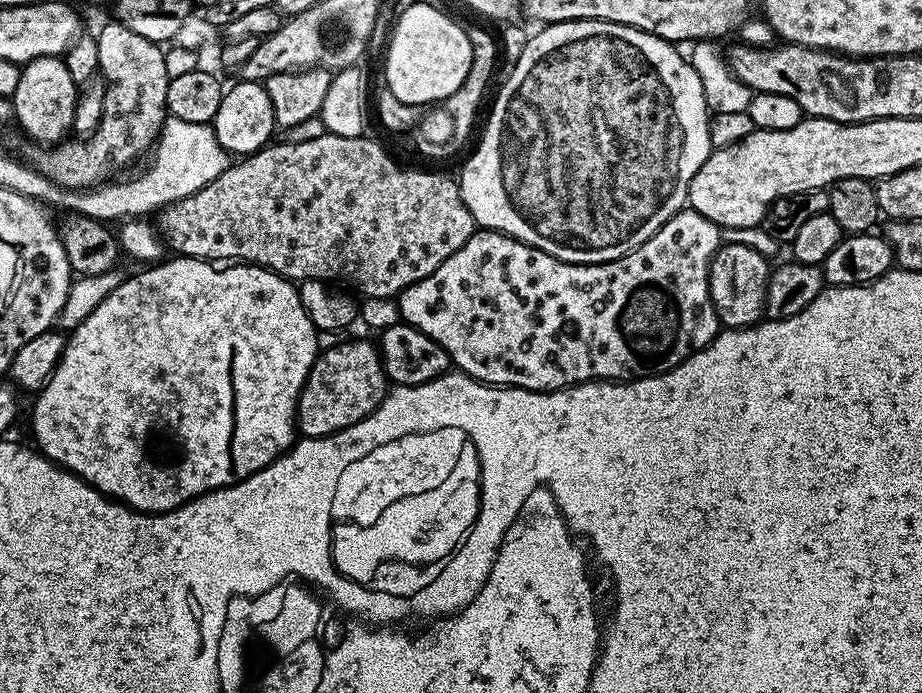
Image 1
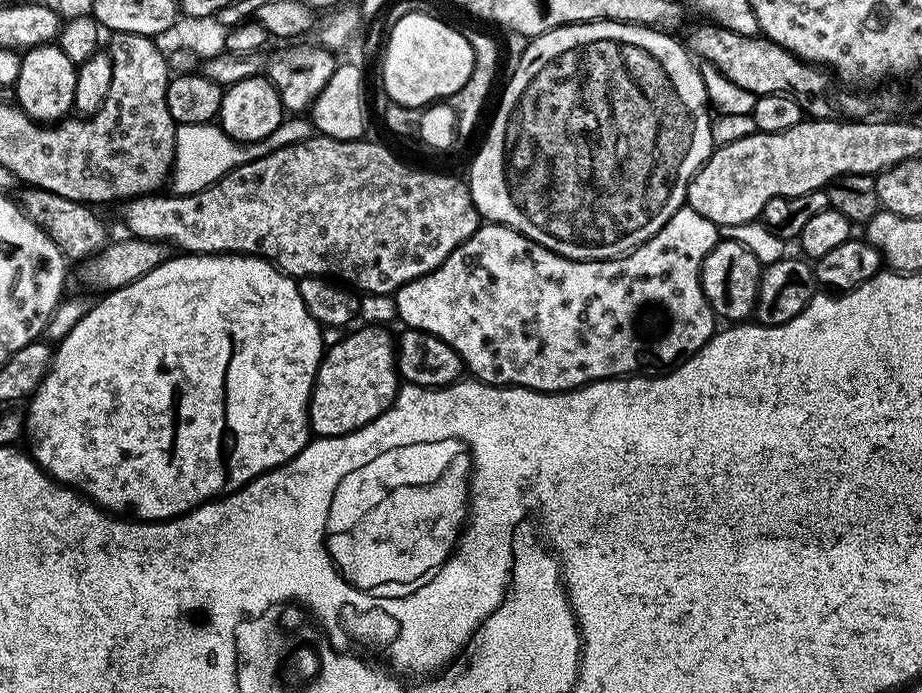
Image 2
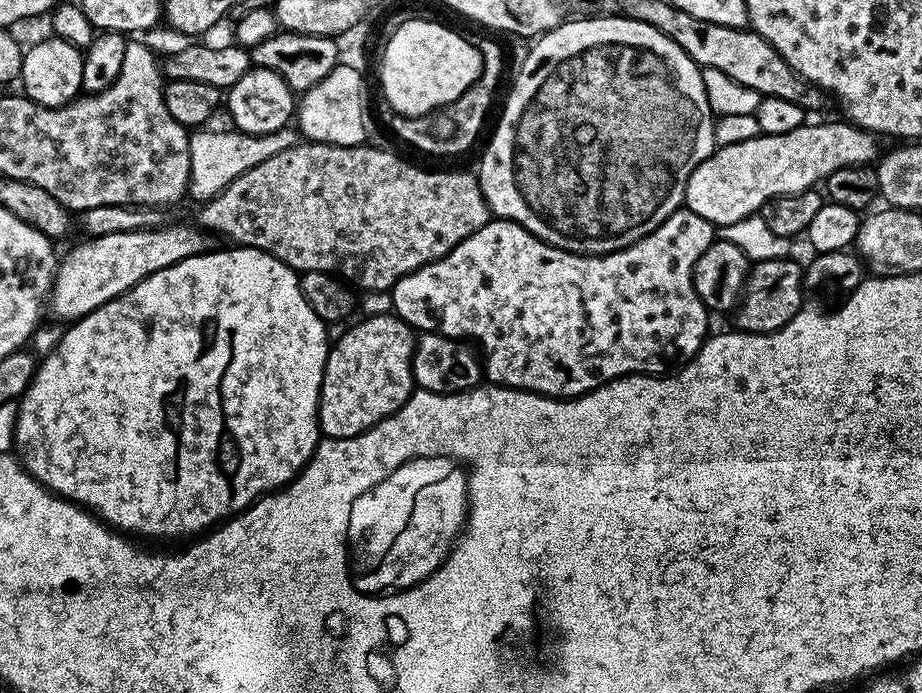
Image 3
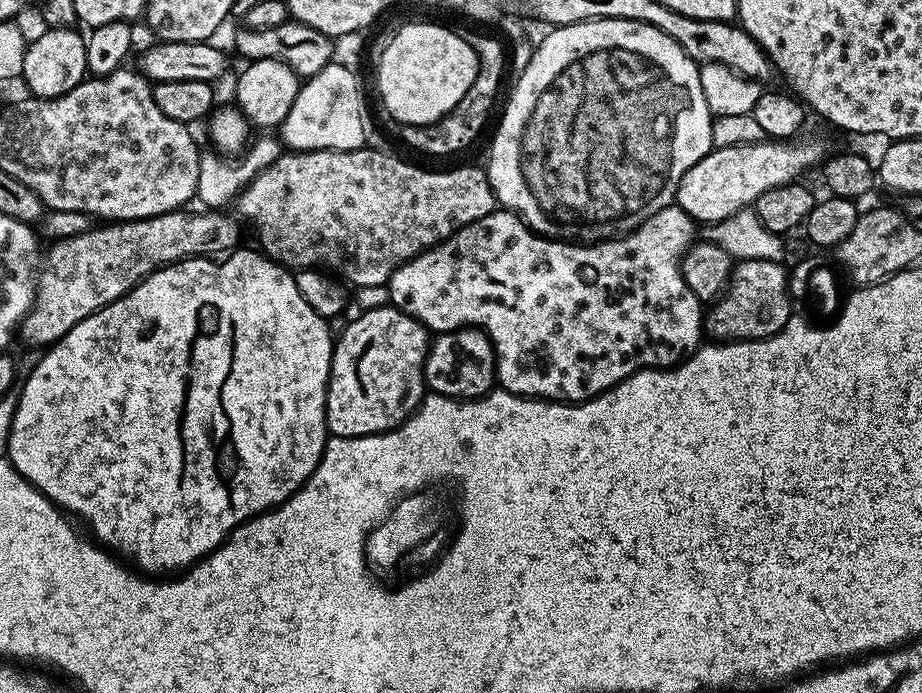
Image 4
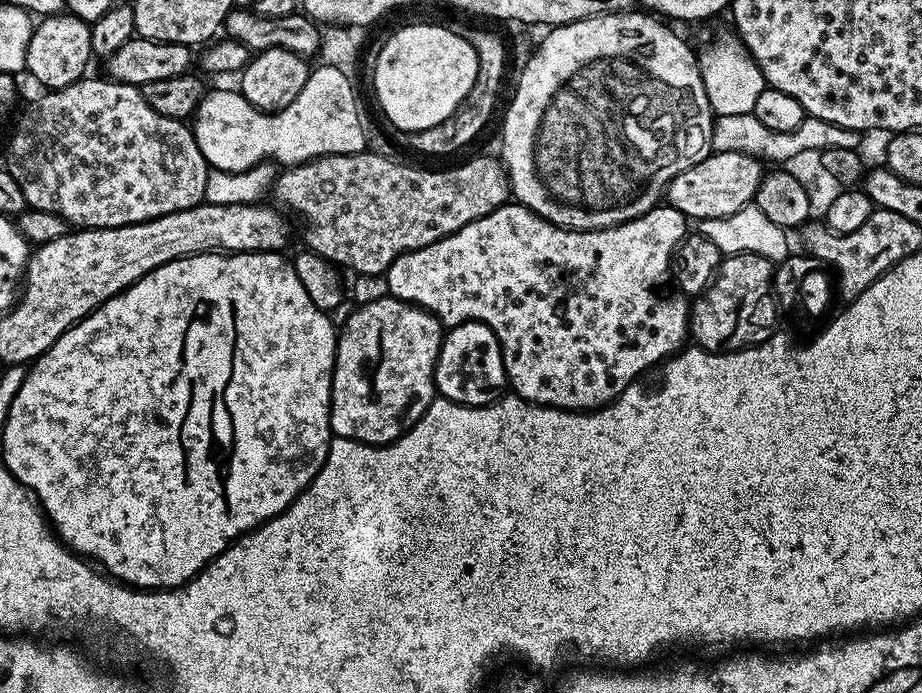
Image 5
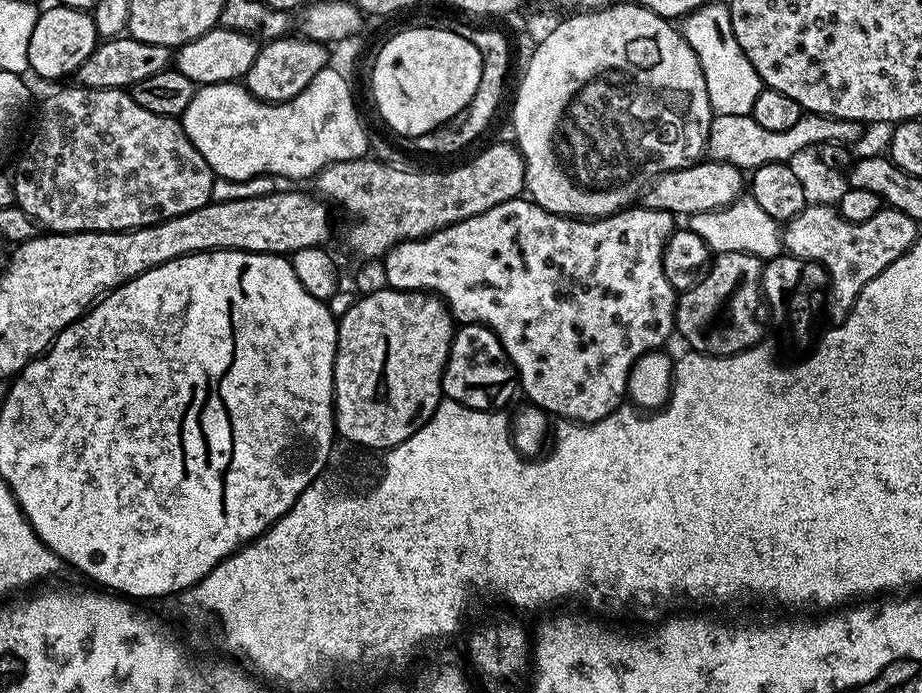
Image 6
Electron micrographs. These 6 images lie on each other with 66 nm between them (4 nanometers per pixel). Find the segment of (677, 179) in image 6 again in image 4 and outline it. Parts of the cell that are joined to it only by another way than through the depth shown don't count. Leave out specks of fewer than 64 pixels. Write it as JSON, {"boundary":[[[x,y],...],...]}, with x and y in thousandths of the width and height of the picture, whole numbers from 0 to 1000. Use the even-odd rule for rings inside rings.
{"boundary":[[[885,202],[862,205],[825,205],[773,214],[738,258],[732,293],[756,320],[790,317],[800,306],[819,296],[822,284],[839,268],[867,261],[875,242],[895,229],[896,218]]]}

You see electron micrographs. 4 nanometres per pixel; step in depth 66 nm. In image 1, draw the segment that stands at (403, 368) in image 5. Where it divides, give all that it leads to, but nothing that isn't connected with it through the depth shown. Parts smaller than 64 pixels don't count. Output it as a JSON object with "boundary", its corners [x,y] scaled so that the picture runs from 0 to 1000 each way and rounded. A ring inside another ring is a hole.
{"boundary":[[[386,491],[383,496],[370,494],[360,504],[354,504],[344,512],[338,524],[336,540],[325,564],[325,577],[321,582],[321,609],[324,622],[334,632],[361,629],[373,618],[384,615],[388,608],[397,605],[418,574],[423,550],[416,540],[412,511],[407,495],[399,491]]]}

